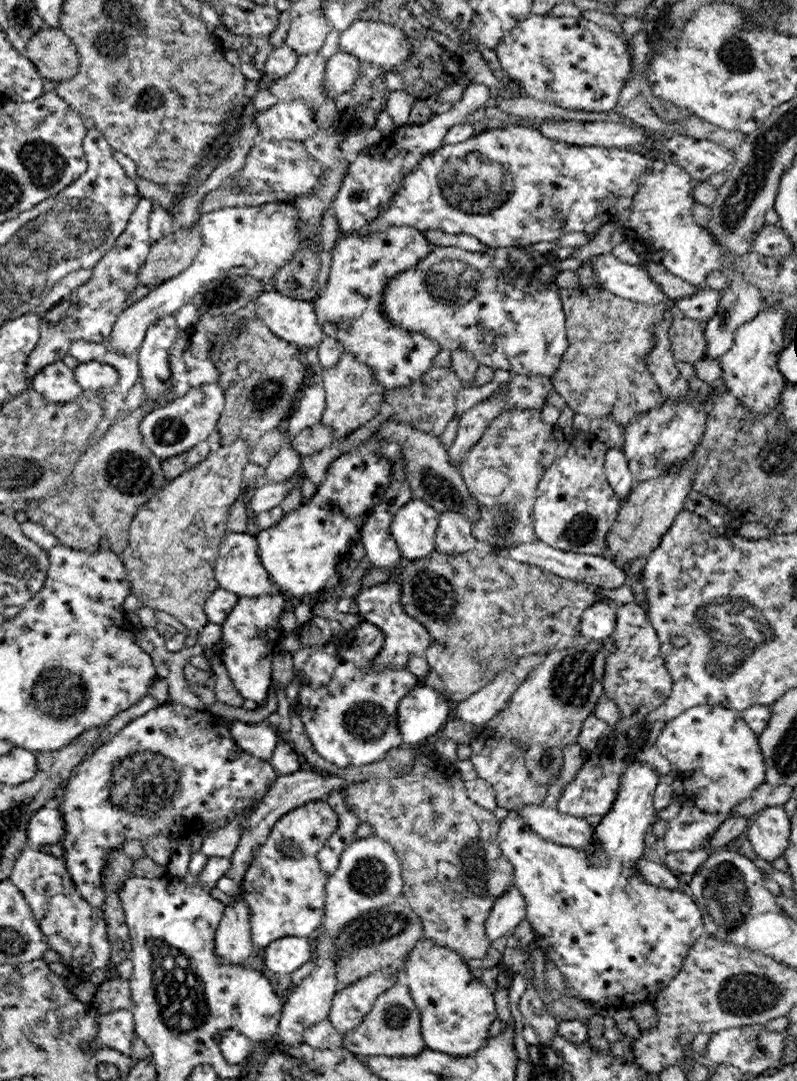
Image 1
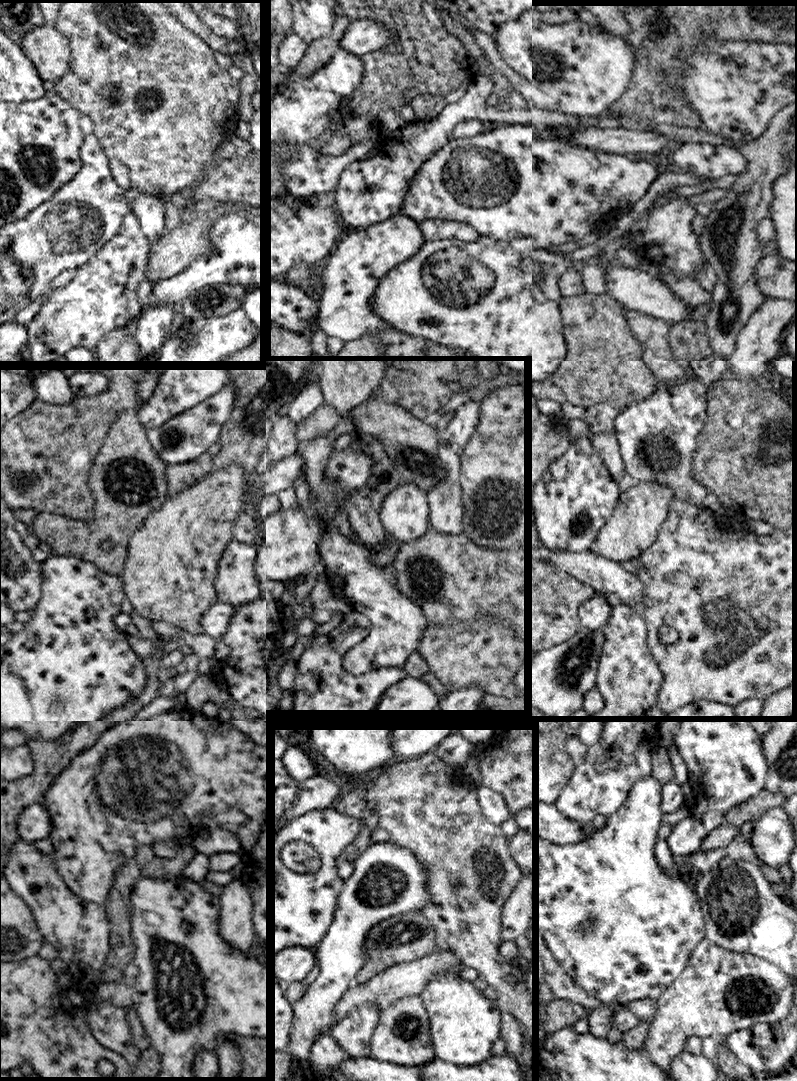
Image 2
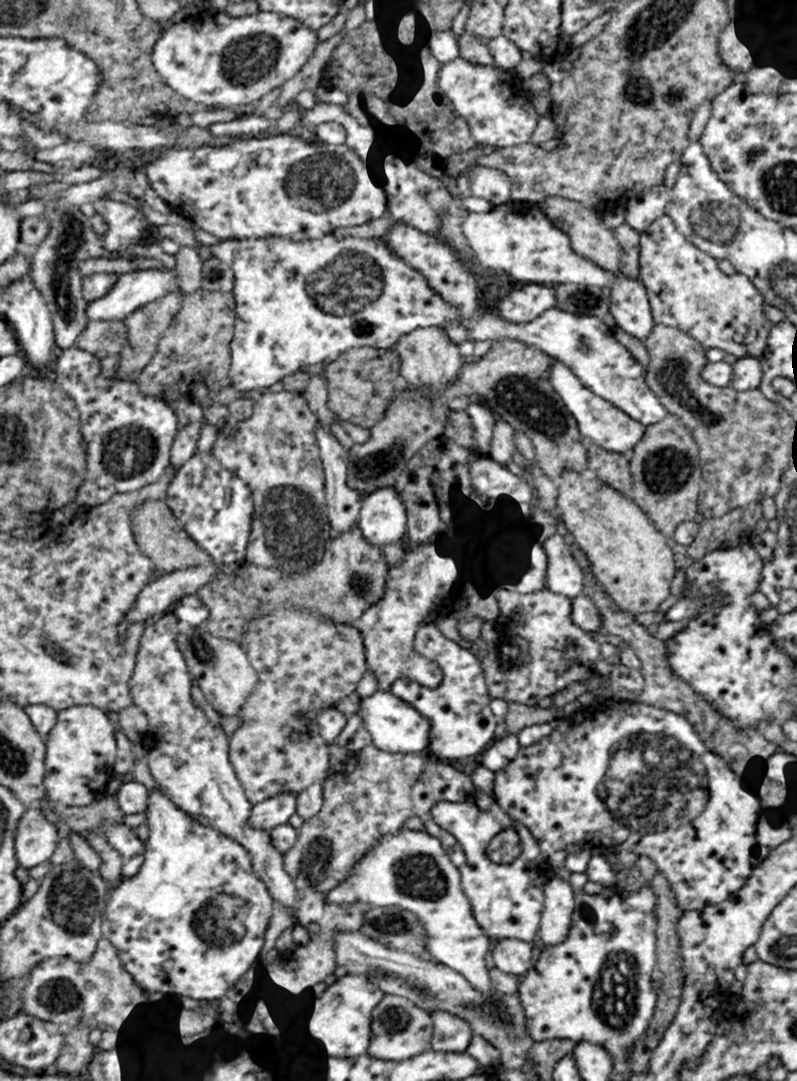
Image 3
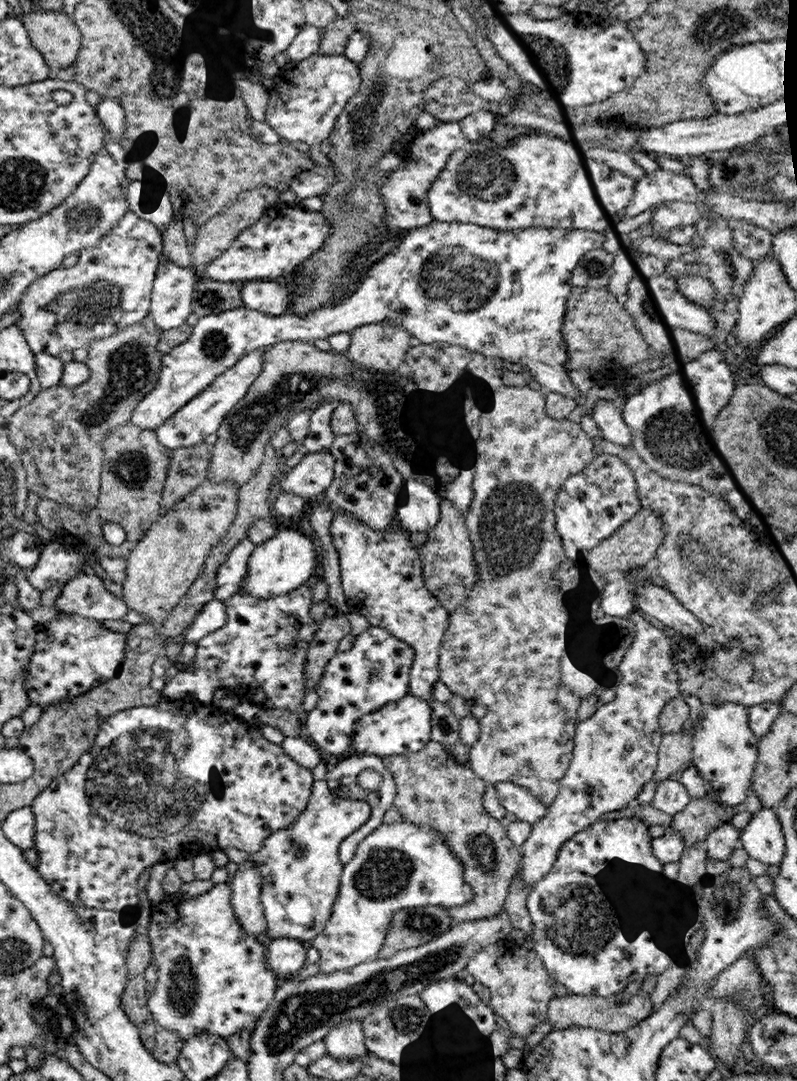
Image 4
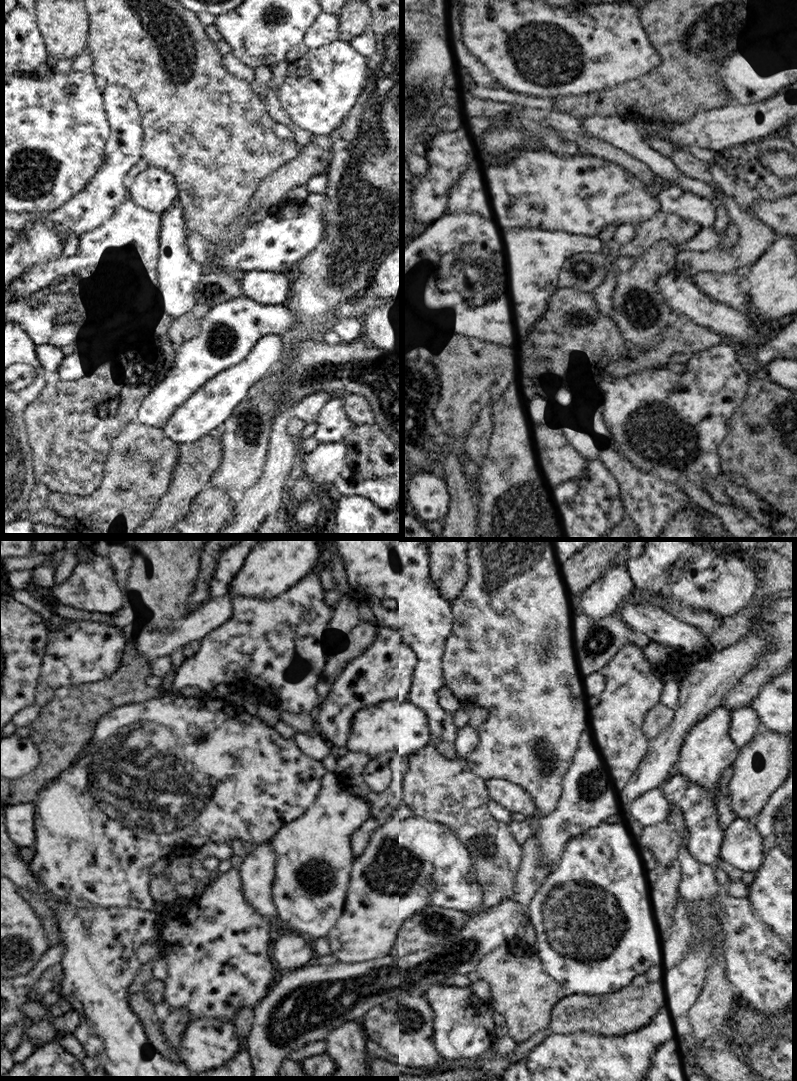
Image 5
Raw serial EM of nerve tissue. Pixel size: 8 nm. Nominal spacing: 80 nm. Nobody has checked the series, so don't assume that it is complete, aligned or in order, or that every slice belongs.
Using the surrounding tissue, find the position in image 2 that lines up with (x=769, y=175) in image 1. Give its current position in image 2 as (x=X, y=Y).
(x=767, y=181)

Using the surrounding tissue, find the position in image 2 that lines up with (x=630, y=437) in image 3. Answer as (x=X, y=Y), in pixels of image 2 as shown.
(x=167, y=447)

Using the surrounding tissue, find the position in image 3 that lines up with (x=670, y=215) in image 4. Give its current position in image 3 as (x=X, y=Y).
(x=117, y=210)

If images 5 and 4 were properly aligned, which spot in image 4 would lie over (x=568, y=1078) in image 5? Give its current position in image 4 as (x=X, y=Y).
(x=566, y=1078)

